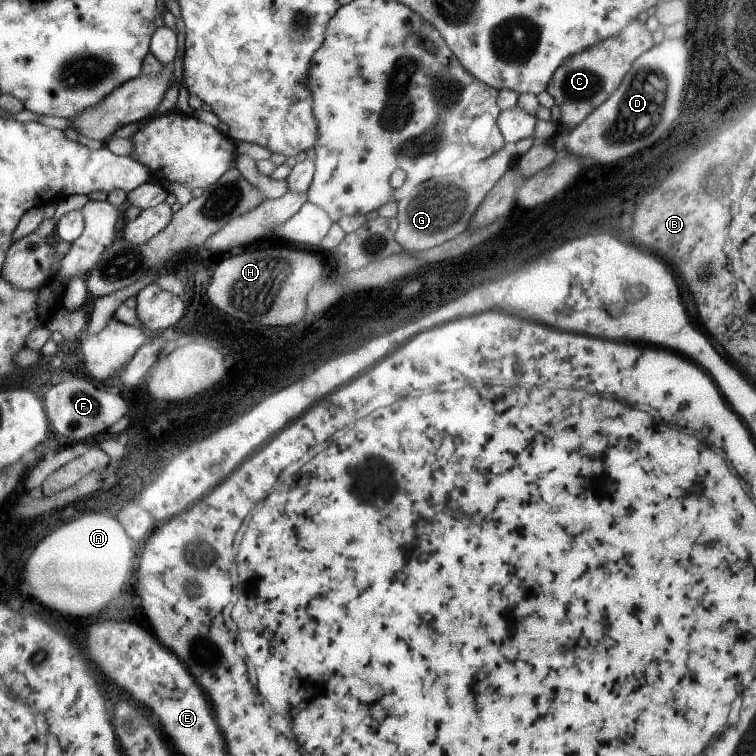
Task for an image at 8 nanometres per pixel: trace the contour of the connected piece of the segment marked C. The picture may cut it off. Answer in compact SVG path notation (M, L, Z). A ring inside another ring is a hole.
M635 19L617 36L576 53L560 65L546 87L547 94L553 98L560 111L559 127L573 129L578 126L599 104L615 92L615 88L629 71L631 62L652 47L651 34L643 26L643 22Z

